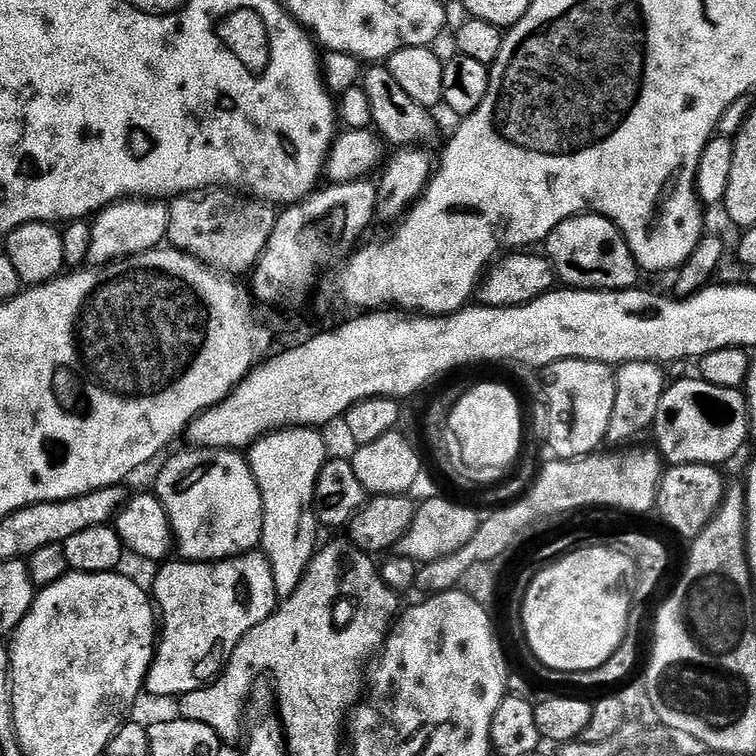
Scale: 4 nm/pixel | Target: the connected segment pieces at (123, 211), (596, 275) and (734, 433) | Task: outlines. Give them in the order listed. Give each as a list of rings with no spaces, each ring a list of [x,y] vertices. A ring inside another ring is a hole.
[[[125,198],[108,205],[91,221],[92,237],[87,263],[107,266],[125,258],[138,258],[143,252],[159,249],[168,234],[169,205],[156,198]]]
[[[581,214],[563,220],[557,228],[553,228],[546,241],[546,255],[552,261],[557,277],[570,288],[581,290],[603,290],[605,292],[620,292],[624,288],[637,287],[641,269],[636,267],[636,258],[632,255],[630,246],[624,240],[620,229],[605,216],[595,214]]]
[[[699,378],[680,380],[677,384],[669,383],[662,394],[662,402],[658,402],[658,414],[654,425],[656,432],[655,447],[661,457],[669,465],[677,464],[715,464],[724,463],[748,440],[748,398],[741,389],[714,386]]]

